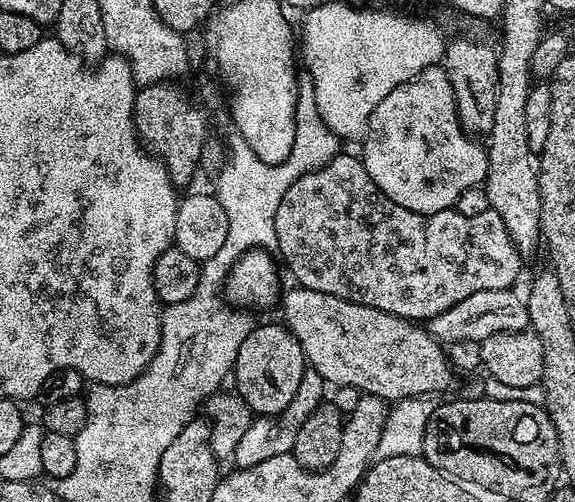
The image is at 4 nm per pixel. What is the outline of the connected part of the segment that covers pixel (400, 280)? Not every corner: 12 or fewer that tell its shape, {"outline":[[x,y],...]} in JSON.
{"outline":[[356,154],[275,213],[307,289],[410,321],[507,291],[503,217],[395,205]]}

